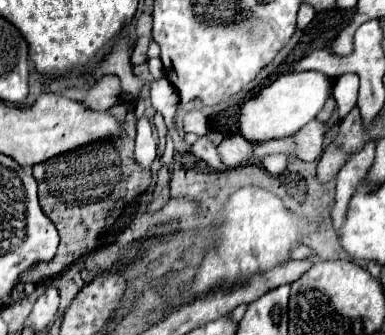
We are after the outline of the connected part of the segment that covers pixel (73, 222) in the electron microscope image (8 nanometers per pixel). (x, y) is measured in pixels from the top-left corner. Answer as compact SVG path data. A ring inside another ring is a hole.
M115 104L111 106L111 112L119 120L123 120L125 114L125 136L117 140L93 142L79 150L55 156L33 168L33 176L39 184L39 204L45 216L55 224L61 242L51 264L47 264L45 270L29 270L27 274L23 274L19 286L25 286L27 282L39 284L51 280L57 274L61 274L67 266L71 266L75 260L95 252L101 246L101 238L107 232L107 218L115 210L117 202L127 204L139 192L149 188L151 184L149 172L139 170L139 166L135 166L133 160L133 140L135 140L133 106ZM127 190L133 190L133 194L129 194Z

